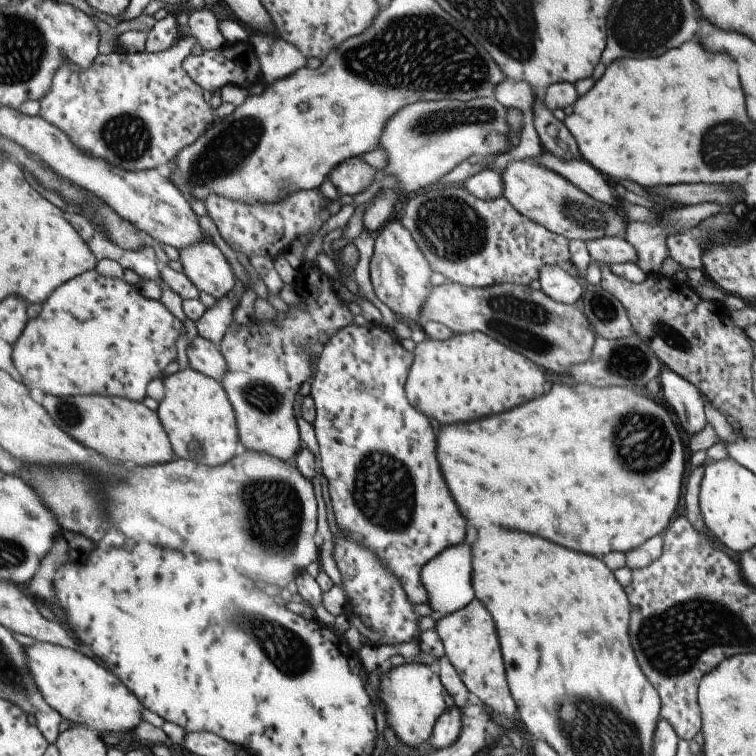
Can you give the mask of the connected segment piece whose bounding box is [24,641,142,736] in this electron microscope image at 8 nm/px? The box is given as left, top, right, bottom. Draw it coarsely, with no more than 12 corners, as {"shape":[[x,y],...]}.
{"shape":[[24,646],[42,699],[102,736],[132,732],[140,702],[95,658]]}

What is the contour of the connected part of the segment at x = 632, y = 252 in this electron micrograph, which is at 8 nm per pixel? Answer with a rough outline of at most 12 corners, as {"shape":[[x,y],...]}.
{"shape":[[623,237],[585,243],[591,261],[636,263],[636,250]]}

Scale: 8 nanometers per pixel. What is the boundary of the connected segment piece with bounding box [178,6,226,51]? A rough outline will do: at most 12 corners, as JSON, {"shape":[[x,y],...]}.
{"shape":[[209,6],[188,12],[178,36],[195,37],[203,51],[226,44]]}

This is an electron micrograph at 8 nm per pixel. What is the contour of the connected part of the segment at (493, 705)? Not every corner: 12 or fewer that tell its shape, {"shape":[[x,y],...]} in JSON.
{"shape":[[474,598],[432,630],[471,698],[516,718],[495,625]]}

